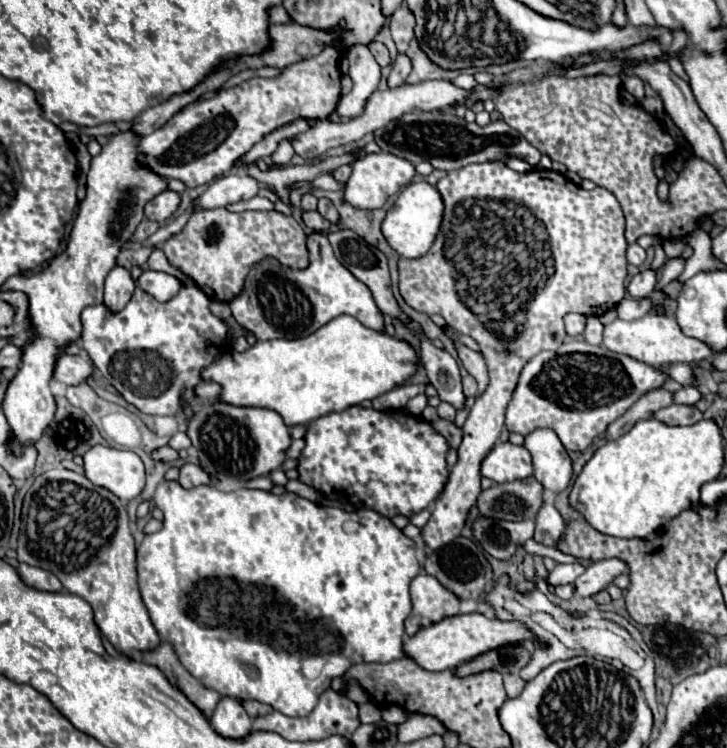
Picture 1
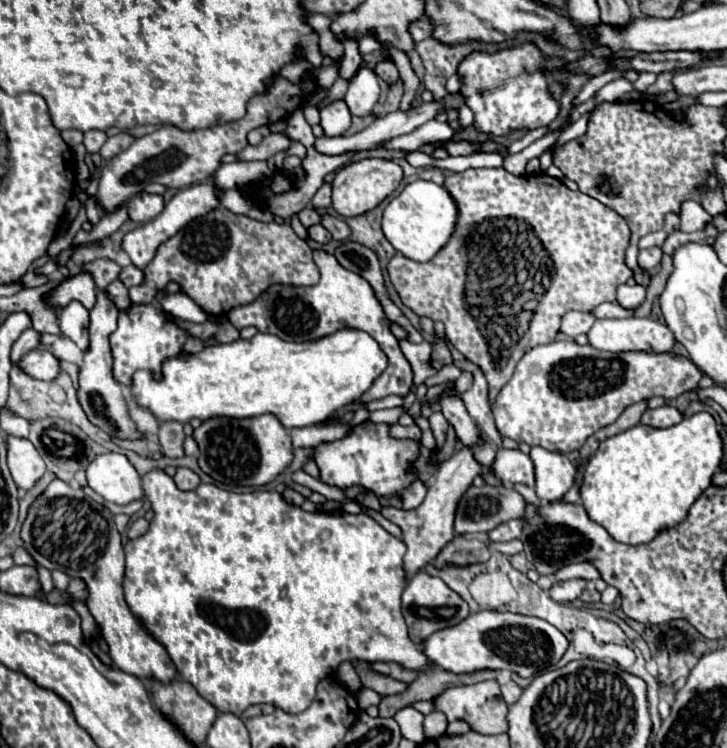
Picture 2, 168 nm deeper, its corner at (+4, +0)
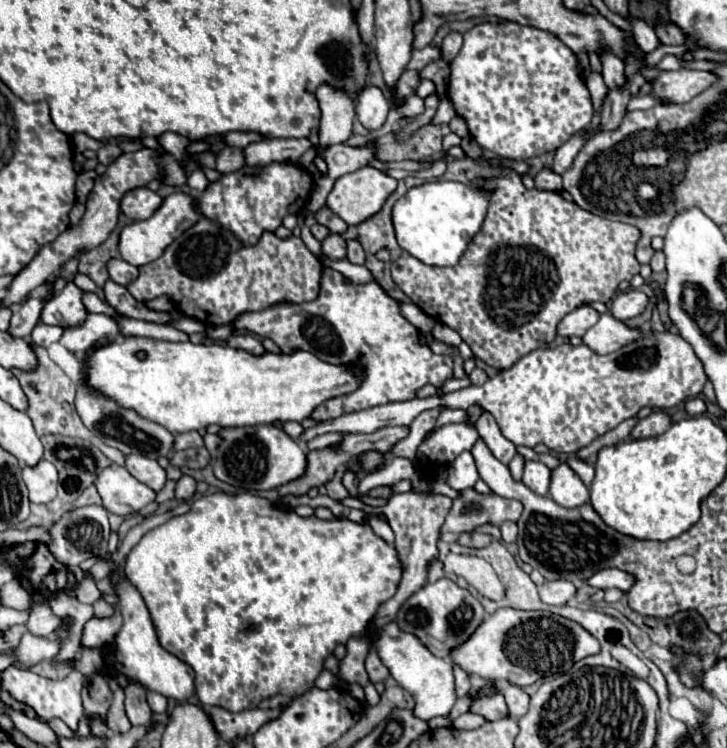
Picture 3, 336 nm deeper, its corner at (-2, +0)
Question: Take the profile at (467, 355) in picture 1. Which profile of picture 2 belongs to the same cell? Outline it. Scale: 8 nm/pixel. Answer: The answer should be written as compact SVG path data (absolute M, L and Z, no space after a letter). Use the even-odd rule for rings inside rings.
M463 360L463 362L457 362L457 366L461 370L469 370L473 376L475 376L475 382L473 386L461 394L461 400L469 412L469 416L477 422L477 426L481 428L481 432L485 432L485 436L497 446L501 448L501 434L497 432L495 428L495 422L493 422L493 414L491 414L491 404L489 404L489 390L487 390L487 380L483 376L483 372L471 364L469 360Z

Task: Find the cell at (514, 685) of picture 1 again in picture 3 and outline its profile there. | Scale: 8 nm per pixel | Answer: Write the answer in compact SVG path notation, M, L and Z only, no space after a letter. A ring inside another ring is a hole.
M507 684L503 688L503 694L505 694L507 706L509 706L509 714L513 718L519 718L519 716L523 716L527 712L527 708L529 708L529 694L523 688Z

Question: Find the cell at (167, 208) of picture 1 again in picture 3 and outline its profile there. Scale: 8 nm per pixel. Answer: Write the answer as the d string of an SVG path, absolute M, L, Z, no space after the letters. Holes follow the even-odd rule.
M135 188L123 196L121 212L131 220L147 220L155 214L155 208L159 208L161 202L163 198L157 192L149 188Z

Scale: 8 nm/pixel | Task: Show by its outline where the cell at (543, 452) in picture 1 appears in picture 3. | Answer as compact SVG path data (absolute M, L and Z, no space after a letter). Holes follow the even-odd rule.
M561 462L551 470L549 496L563 508L575 508L589 500L589 488L581 482L581 478L571 470L567 462Z

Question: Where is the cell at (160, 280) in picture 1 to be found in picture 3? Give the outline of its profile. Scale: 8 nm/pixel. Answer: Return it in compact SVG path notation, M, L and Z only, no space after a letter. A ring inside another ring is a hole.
M115 258L115 260L109 260L109 276L117 284L127 286L129 282L133 282L137 278L137 268L131 266L131 264L127 264L121 258Z

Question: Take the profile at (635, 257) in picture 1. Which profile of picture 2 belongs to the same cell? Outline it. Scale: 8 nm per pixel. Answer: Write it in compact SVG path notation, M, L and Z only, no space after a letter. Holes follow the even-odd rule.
M661 248L641 250L641 252L639 252L639 266L641 266L643 270L651 270L651 268L655 268L655 266L661 262L661 256L663 256Z

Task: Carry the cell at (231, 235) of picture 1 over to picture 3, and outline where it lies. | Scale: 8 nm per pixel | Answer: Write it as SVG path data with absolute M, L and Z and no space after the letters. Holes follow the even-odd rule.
M201 218L193 228L189 228L183 236L179 236L173 244L169 244L161 258L141 266L139 278L133 280L127 286L127 290L139 302L149 302L161 294L167 294L177 304L177 310L181 314L197 318L205 326L219 326L219 324L231 324L243 312L263 310L279 302L315 300L321 288L321 272L323 272L323 266L319 258L303 244L299 236L279 238L273 232L263 232L259 242L247 248L241 240L235 240L235 236L227 232L227 228L219 228L215 220Z

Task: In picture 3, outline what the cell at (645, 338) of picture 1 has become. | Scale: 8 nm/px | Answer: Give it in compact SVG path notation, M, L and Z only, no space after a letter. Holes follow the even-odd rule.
M607 312L599 318L599 322L595 326L591 326L585 332L583 344L587 344L597 354L609 354L609 352L615 352L615 350L639 340L639 336L641 336L639 328L629 328L625 322L617 320L615 316L611 316Z

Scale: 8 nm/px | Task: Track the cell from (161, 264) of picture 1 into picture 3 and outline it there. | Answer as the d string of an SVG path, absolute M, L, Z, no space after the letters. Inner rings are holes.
M175 192L163 200L161 208L151 218L141 220L141 222L133 222L133 224L123 228L121 240L119 240L121 258L133 266L149 264L149 262L157 260L163 254L163 250L175 238L179 238L187 228L191 228L197 220L201 220L201 216L199 216L199 210L195 208L195 196L185 194L185 192Z

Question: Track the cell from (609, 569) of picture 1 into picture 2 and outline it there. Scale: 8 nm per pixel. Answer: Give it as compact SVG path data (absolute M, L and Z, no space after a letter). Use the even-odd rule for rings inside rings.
M565 580L565 582L555 582L551 588L549 588L549 596L559 602L559 604L567 604L567 602L573 602L579 598L579 594L583 592L585 588L585 580Z

